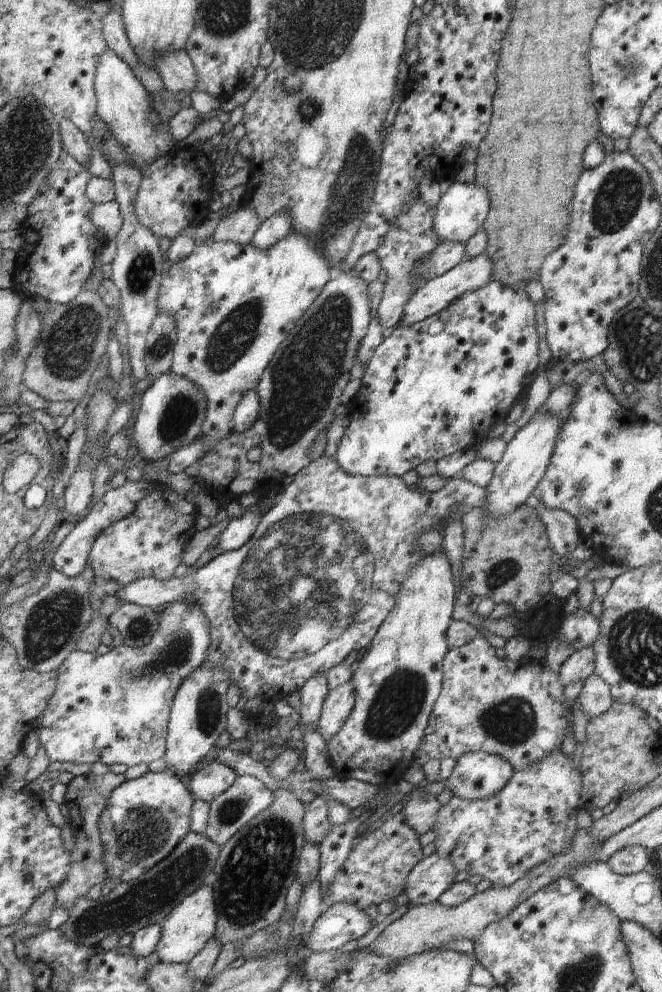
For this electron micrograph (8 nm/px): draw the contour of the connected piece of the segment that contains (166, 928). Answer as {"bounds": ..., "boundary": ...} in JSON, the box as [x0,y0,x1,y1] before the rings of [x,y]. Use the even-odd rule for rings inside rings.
{"bounds":[154,885,216,964],"boundary":[[[212,885],[200,886],[186,896],[161,925],[161,936],[154,955],[157,961],[165,964],[189,964],[190,960],[214,937],[216,929],[216,910]]]}

